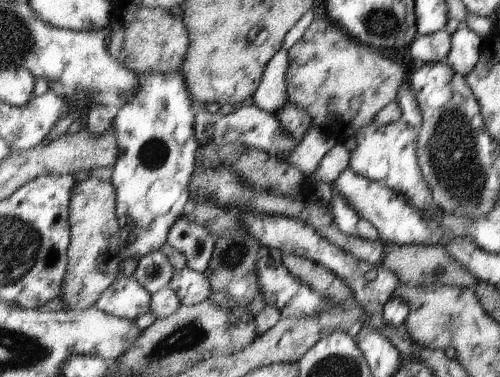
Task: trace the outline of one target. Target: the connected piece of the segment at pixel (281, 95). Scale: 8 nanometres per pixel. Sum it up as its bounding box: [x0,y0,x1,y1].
[252,46,289,114]

